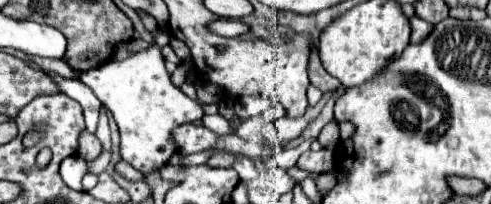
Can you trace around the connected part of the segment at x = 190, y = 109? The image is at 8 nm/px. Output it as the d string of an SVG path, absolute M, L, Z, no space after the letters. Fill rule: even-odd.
M168 32L158 34L154 46L130 56L128 60L108 62L106 66L80 74L80 80L94 90L100 102L112 112L120 128L122 160L132 164L144 176L156 172L170 160L172 154L176 154L174 130L204 116L202 104L186 96L170 82L170 74L164 68L164 56L160 50L168 44L168 40Z

